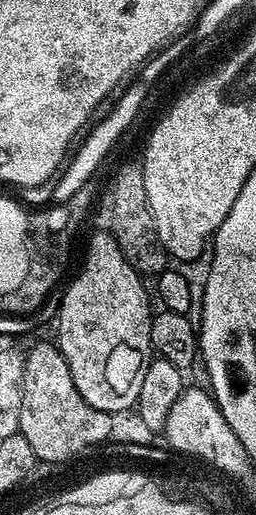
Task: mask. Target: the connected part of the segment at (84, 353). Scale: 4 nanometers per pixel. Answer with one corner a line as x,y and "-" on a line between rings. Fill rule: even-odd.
109,230
98,231
90,239
86,247
86,256
82,259
82,272
61,292
61,303
58,306
58,339
56,346
62,350
64,361
68,361
68,369
72,373
72,381
76,381
76,389
80,389
80,397
92,405
92,409
100,409
117,413
135,406
140,397
140,385
144,385
144,373
148,373
148,365
152,358
150,345
150,299
146,296
146,287
142,284
143,276
125,259
120,245

